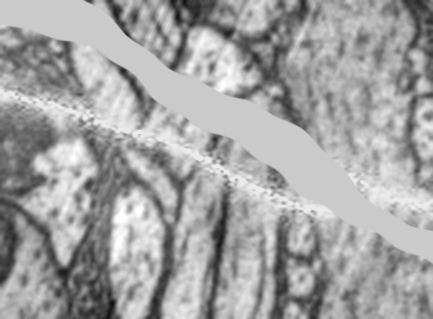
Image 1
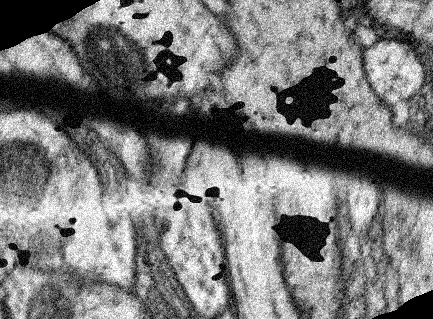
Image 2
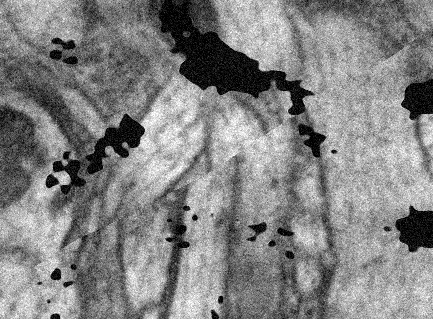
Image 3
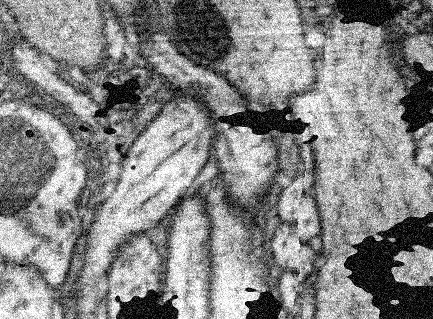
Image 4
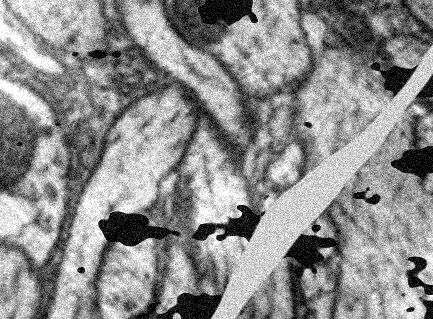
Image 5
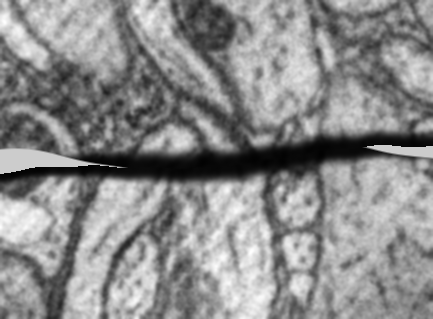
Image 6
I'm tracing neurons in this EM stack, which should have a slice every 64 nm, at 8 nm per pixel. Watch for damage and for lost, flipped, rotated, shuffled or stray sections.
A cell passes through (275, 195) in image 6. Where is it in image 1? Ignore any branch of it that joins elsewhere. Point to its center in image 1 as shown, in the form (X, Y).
(299, 283)

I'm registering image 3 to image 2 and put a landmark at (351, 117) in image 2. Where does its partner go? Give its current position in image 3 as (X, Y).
(394, 149)

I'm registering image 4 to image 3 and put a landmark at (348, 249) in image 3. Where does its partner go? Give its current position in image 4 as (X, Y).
(338, 242)

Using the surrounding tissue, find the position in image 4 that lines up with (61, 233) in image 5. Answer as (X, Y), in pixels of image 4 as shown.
(72, 258)

